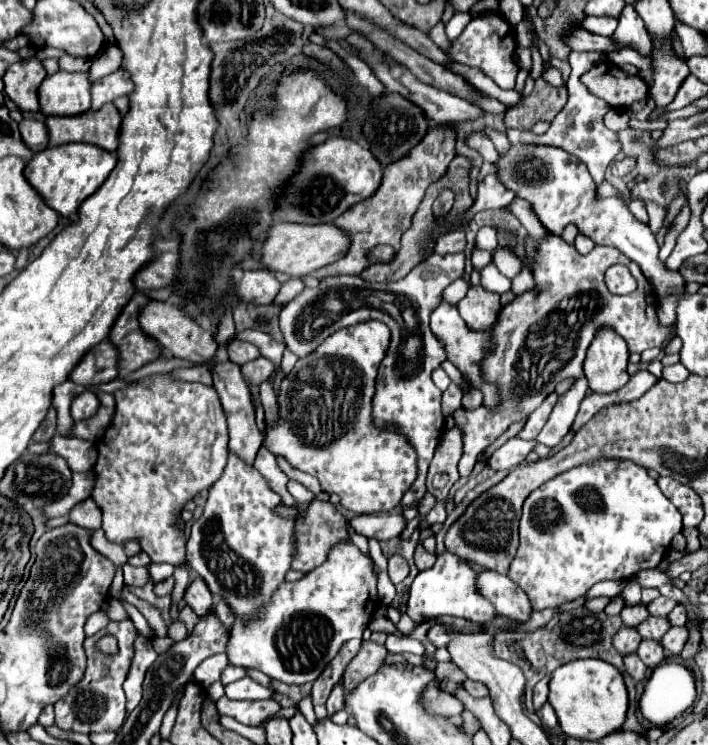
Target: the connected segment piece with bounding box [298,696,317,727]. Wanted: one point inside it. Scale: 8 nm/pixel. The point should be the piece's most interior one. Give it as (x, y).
(306, 707)

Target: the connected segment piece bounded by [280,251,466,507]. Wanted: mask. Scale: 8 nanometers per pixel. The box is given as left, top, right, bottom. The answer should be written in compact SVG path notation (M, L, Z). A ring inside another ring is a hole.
M464 251L444 255L444 257L434 253L424 263L418 263L404 279L394 281L394 283L368 283L356 275L328 277L328 279L322 279L316 289L306 287L280 313L280 331L284 335L284 343L300 359L310 355L326 337L330 337L338 329L346 329L346 327L352 327L356 323L366 323L366 321L382 321L388 325L392 339L390 339L390 347L386 351L384 361L380 363L378 377L376 377L376 393L372 399L372 421L380 429L396 429L400 435L404 435L408 439L408 443L414 447L414 451L418 455L418 477L402 497L402 505L406 505L406 507L412 503L418 503L426 493L426 471L428 471L428 465L430 465L434 451L440 443L440 435L442 435L442 427L444 427L444 415L440 409L442 391L434 385L432 371L438 369L448 357L444 355L444 343L440 343L440 339L436 339L436 335L432 335L432 329L428 327L428 319L430 319L430 313L442 303L442 291L452 281L456 281L458 277L464 275L464 265L466 265Z

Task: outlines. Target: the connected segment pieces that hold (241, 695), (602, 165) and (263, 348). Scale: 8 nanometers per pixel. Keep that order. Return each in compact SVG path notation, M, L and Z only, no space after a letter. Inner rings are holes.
M244 677L244 679L238 679L230 685L226 685L224 691L226 691L228 699L270 699L274 695L272 689L252 681L250 677Z
M572 53L570 55L570 65L572 65L572 73L570 79L566 83L568 87L568 103L566 107L554 117L554 121L550 123L550 129L544 135L536 135L531 130L520 131L517 129L507 129L507 137L511 144L539 144L539 145L552 145L552 147L560 147L564 151L570 151L570 155L576 155L576 159L580 159L592 179L600 185L604 181L604 173L606 167L610 165L610 161L616 157L616 153L620 151L620 143L618 143L618 135L614 131L610 131L604 125L604 115L608 111L606 103L602 99L596 99L594 95L588 93L588 89L584 89L584 85L580 83L580 75L586 73L594 63L604 61L606 55L604 53ZM602 143L612 143L612 145L602 145Z
M246 329L246 331L240 331L236 333L236 337L240 341L248 341L252 345L256 345L260 349L260 353L264 357L268 357L272 363L274 363L274 373L268 377L268 383L274 387L274 377L276 373L280 371L280 359L282 359L282 353L284 353L284 343L282 341L274 341L270 335L258 331L258 329Z

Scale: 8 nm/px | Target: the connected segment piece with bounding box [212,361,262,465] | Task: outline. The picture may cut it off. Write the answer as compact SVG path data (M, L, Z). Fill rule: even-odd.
M226 361L222 365L216 365L212 369L212 375L214 375L214 387L222 399L222 405L224 405L224 411L226 411L226 417L228 417L228 429L230 429L230 447L232 451L236 451L236 455L240 455L240 459L248 459L248 463L254 465L256 461L256 455L258 455L258 449L260 449L260 443L262 443L262 435L256 427L256 421L254 421L254 407L250 403L250 391L248 391L248 385L240 373L240 365L232 363L232 361Z

